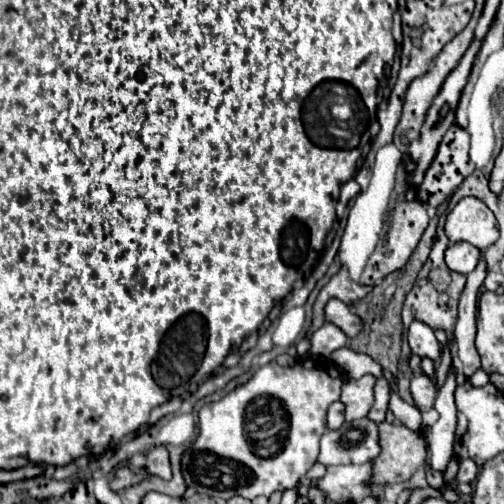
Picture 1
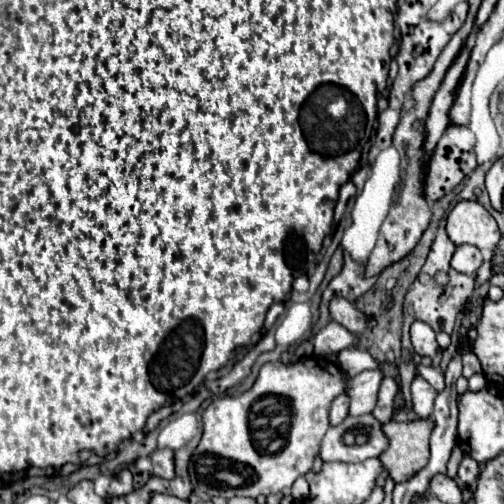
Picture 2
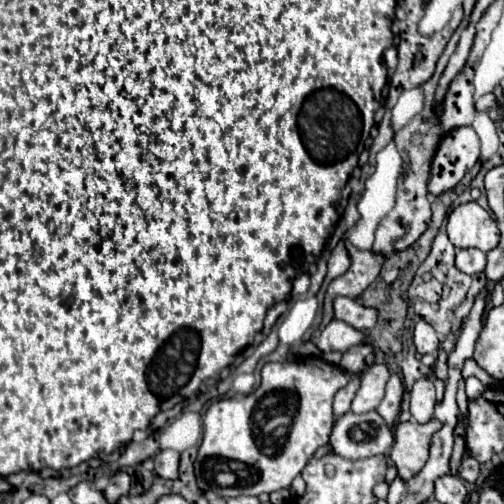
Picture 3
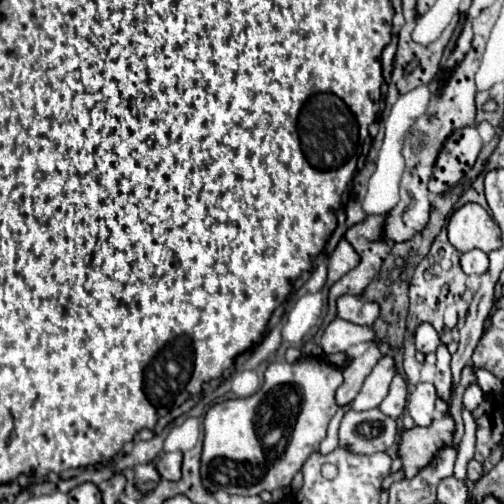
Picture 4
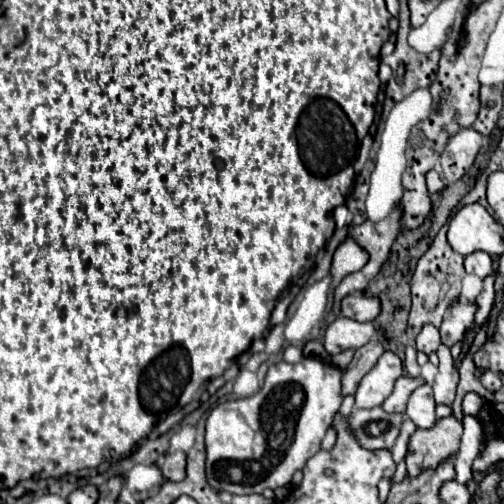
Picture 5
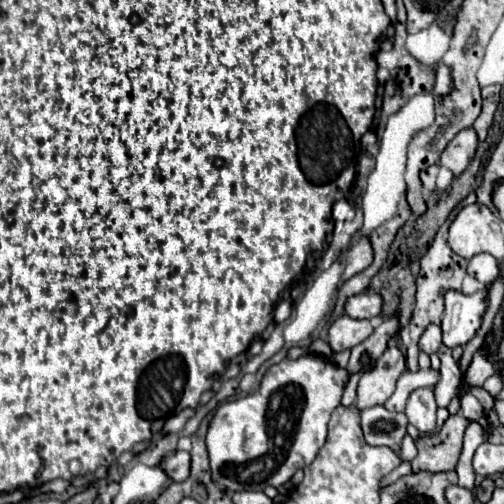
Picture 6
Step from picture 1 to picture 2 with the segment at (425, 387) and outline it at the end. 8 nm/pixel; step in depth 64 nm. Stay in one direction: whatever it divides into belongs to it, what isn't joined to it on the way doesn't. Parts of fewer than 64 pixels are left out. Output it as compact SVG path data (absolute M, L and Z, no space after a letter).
M422 376L414 378L414 382L412 382L412 404L414 404L414 412L418 418L432 414L436 394L438 392Z

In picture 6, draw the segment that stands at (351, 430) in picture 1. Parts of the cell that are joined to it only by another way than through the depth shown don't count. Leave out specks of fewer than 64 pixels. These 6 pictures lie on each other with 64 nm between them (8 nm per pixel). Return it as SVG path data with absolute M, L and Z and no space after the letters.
M384 406L360 410L360 428L366 444L388 446L396 450L406 434L408 418L402 412L390 412Z

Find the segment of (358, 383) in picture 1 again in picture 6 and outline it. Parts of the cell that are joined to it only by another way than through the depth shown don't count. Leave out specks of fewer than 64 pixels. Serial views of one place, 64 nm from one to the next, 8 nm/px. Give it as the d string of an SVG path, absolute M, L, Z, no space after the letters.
M394 346L386 348L386 352L378 358L374 368L362 374L358 384L356 406L364 410L364 408L384 404L392 396L396 388L396 380L404 372L406 372L406 362L400 348L394 348Z

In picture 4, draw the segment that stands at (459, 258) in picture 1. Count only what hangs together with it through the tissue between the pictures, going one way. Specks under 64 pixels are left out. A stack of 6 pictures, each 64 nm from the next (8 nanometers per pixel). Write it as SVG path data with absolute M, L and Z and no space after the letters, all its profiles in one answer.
M480 250L460 254L460 266L466 274L484 274L488 270L488 256Z

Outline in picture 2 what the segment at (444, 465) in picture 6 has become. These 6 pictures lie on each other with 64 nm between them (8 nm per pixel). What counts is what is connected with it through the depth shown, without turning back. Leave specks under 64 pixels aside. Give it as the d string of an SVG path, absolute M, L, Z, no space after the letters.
M422 418L414 422L382 424L390 446L380 454L380 462L394 482L406 482L426 466L432 426L430 420Z

